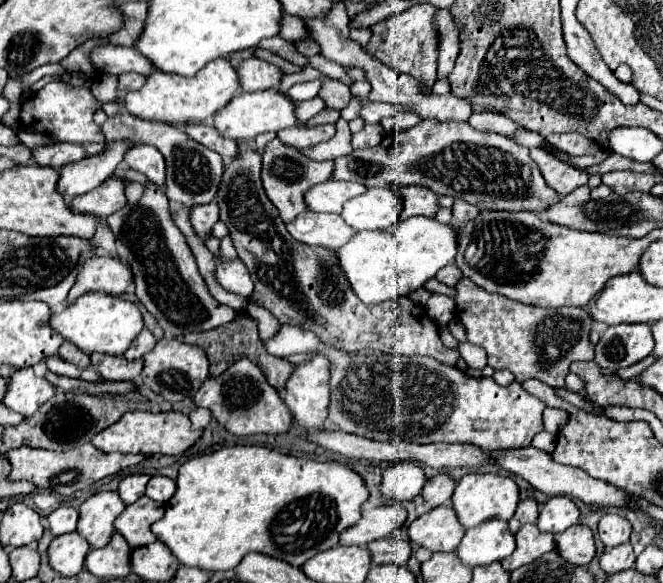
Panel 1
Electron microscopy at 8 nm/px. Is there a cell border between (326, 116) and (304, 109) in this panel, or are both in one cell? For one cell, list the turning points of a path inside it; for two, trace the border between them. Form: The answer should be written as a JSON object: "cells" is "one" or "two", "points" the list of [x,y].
{"cells":"two","points":[[305,124],[311,118],[315,117],[323,110],[328,108]]}

